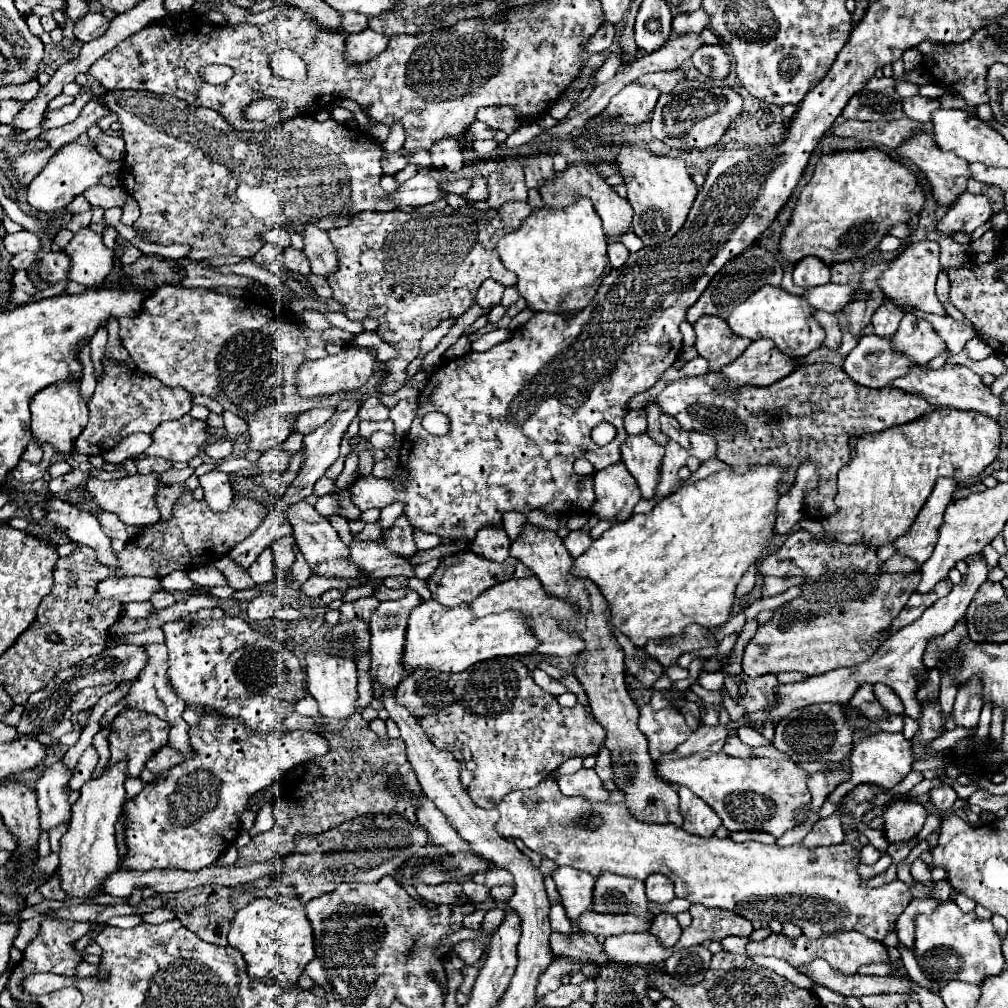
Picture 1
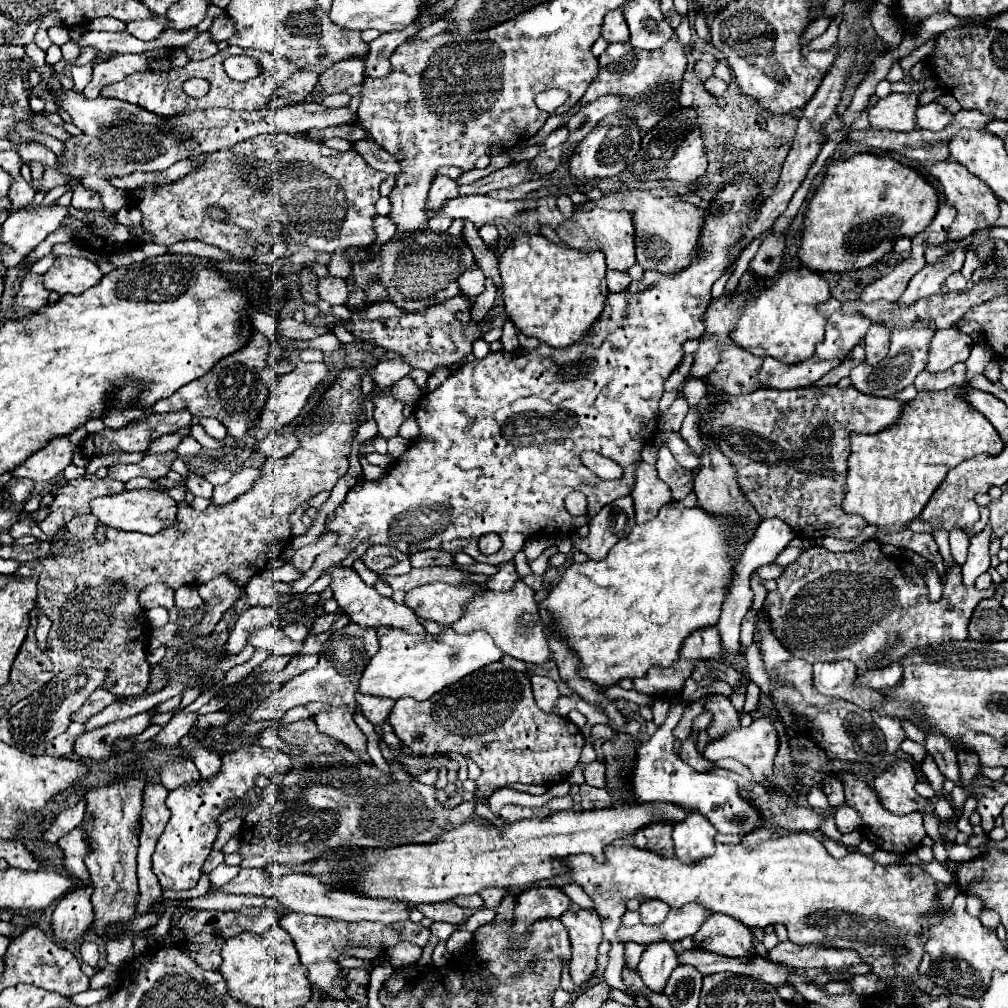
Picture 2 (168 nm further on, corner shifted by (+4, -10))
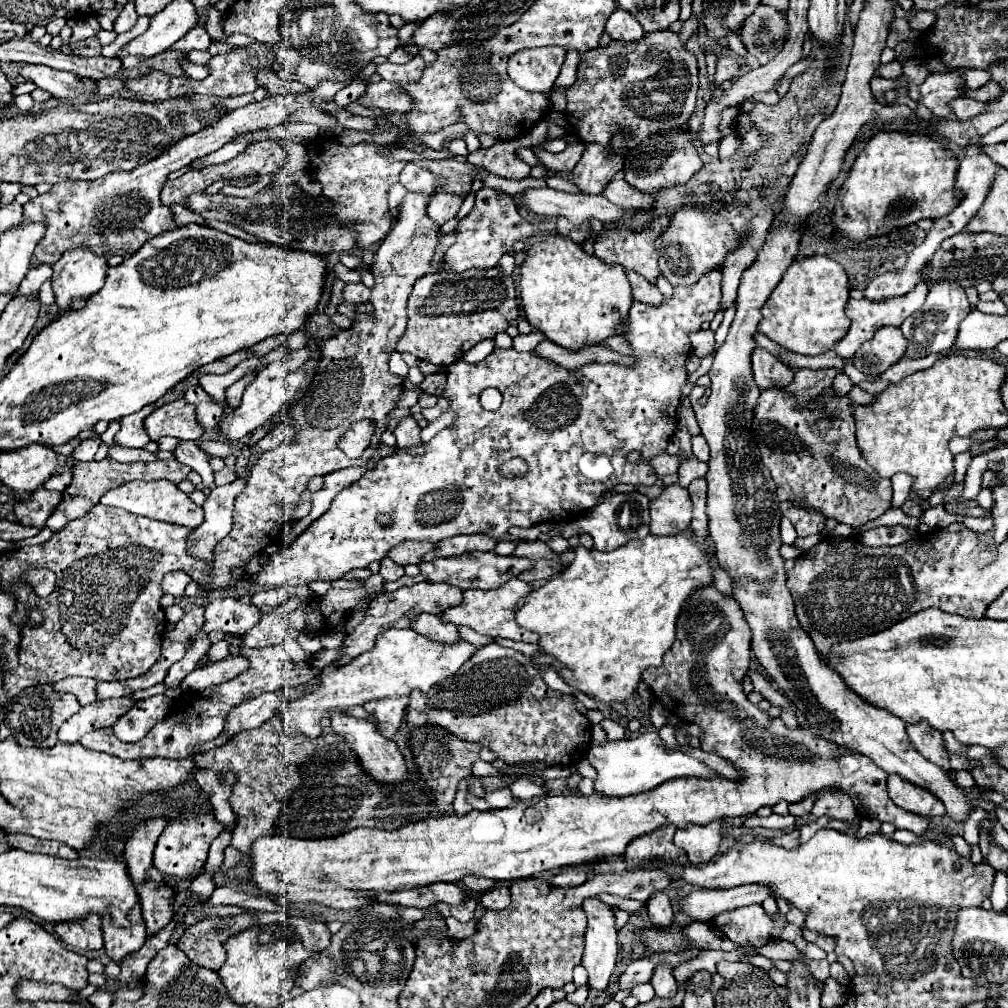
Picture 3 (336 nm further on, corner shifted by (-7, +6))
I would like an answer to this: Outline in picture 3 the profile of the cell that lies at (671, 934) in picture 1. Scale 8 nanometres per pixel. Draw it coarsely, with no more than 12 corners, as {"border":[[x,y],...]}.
{"border":[[657,964],[651,984],[659,998],[673,998],[677,982],[669,964]]}

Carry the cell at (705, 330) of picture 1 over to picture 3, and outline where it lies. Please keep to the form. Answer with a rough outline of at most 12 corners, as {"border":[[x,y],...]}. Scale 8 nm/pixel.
{"border":[[765,348],[753,350],[759,388],[783,388],[795,376]]}

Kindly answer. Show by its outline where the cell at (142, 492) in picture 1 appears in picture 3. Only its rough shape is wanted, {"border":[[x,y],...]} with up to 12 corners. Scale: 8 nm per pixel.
{"border":[[135,480],[101,504],[197,528],[203,508],[169,480]]}

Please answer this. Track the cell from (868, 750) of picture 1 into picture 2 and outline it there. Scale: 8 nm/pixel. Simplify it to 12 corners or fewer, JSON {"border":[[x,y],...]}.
{"border":[[908,762],[874,778],[880,804],[898,816],[924,812]]}

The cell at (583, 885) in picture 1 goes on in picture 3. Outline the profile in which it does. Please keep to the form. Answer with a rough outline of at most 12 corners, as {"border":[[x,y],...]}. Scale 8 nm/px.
{"border":[[585,900],[581,966],[589,986],[609,984],[619,952],[613,908]]}

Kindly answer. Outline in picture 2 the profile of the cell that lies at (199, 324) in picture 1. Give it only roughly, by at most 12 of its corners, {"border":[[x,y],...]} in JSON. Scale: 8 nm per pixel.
{"border":[[254,332],[152,412],[212,416],[242,440],[276,374]]}

